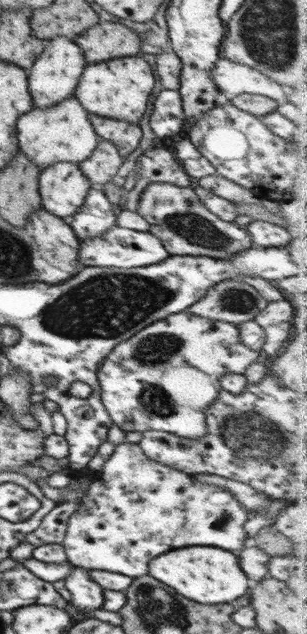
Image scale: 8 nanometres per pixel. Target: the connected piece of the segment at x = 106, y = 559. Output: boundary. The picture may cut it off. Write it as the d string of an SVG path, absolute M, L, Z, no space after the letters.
M124 442L115 446L103 467L94 472L94 480L87 489L87 495L69 517L67 533L61 544L67 561L73 566L136 578L147 575L149 560L171 549L207 545L235 551L251 545L244 528L251 516L249 510L241 507L233 492L217 485L201 483L191 474L147 458L138 444Z

